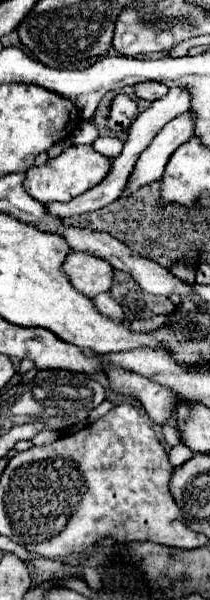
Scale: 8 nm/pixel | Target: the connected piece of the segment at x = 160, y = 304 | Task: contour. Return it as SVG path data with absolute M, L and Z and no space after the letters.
M113 270L111 294L113 294L115 302L123 308L123 312L129 320L151 318L157 314L173 314L177 310L177 306L169 298L159 298L159 296L141 292L141 288L137 288L137 282L133 280L133 276L129 276L127 272L121 272L121 270Z

